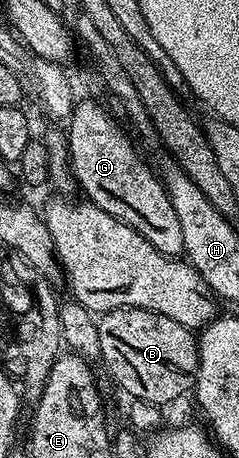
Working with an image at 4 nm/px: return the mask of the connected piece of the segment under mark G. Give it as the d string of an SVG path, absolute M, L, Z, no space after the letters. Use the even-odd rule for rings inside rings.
M76 102L66 127L65 150L69 171L73 179L75 175L80 189L87 194L84 196L105 209L105 213L137 229L137 233L141 233L141 237L145 237L145 241L161 253L182 256L181 221L177 221L173 201L167 196L163 181L153 170L152 164L150 167L139 156L140 148L133 142L132 136L126 130L123 132L118 121L99 103Z

